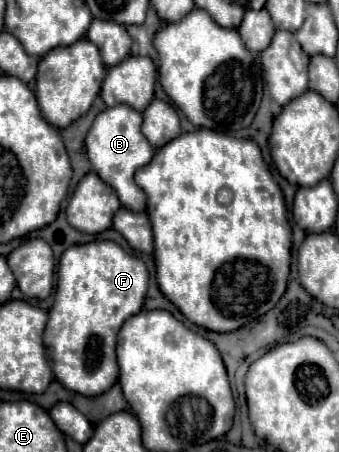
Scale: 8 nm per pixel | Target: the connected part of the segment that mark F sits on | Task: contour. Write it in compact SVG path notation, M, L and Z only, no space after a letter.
M112 240L76 244L64 250L58 264L54 304L44 330L48 364L64 388L84 396L98 396L118 380L116 334L126 318L142 310L146 290L146 264Z

